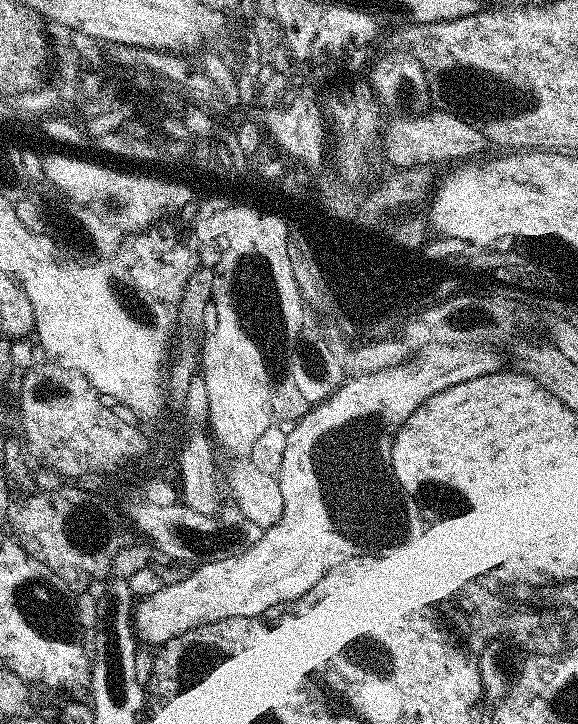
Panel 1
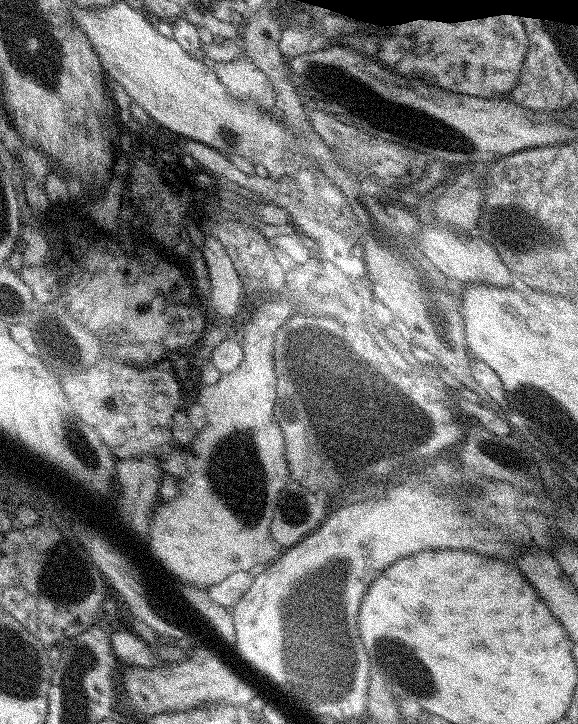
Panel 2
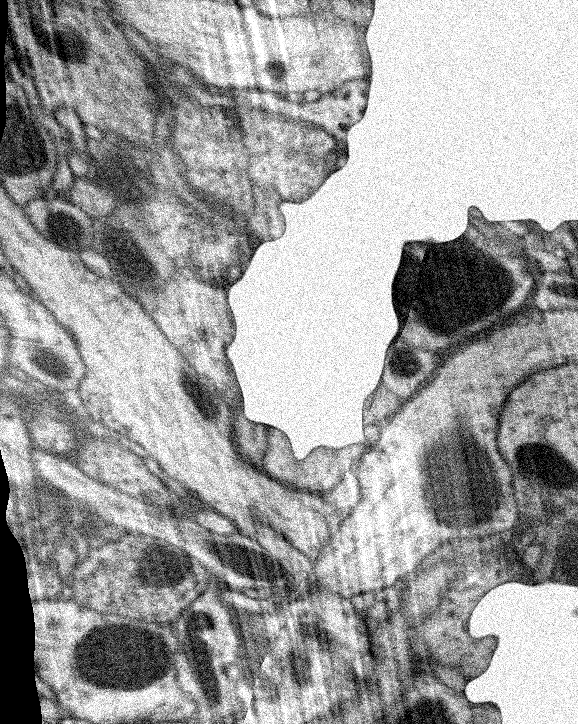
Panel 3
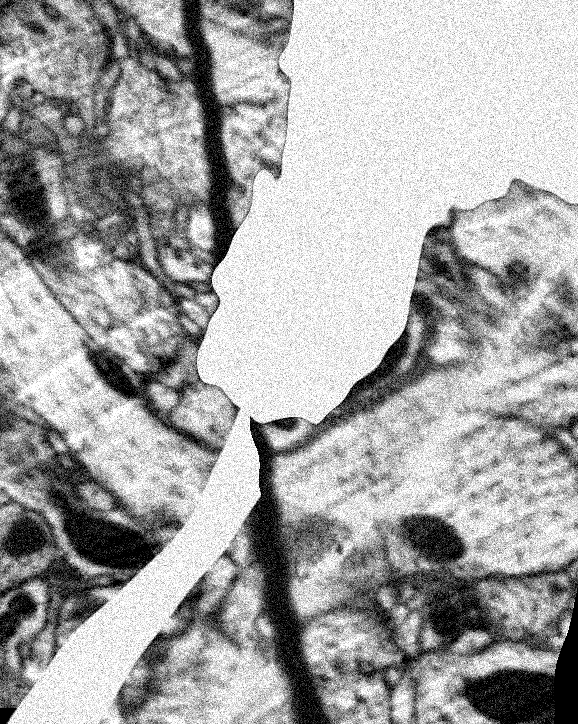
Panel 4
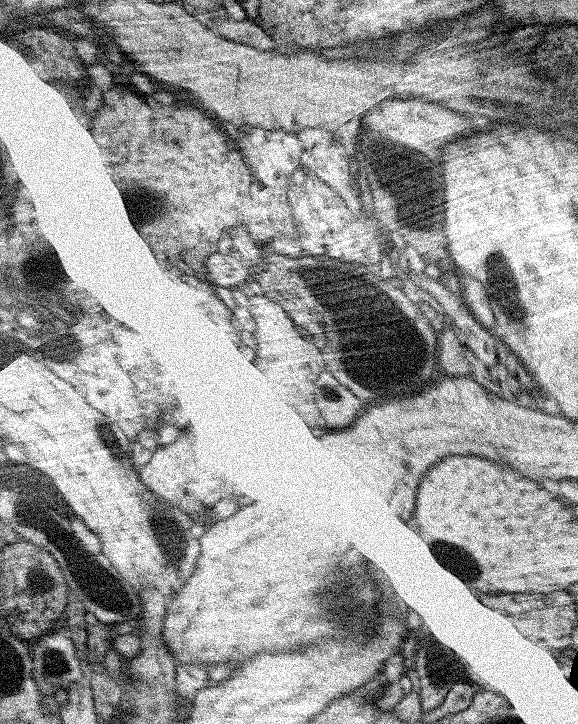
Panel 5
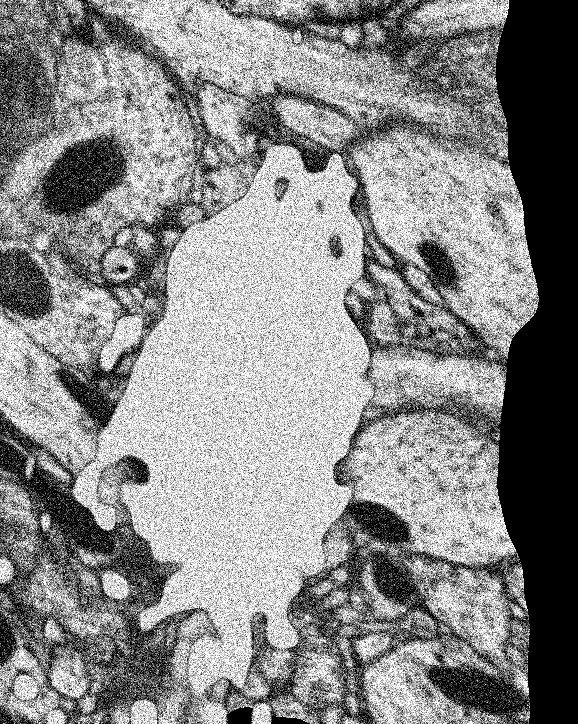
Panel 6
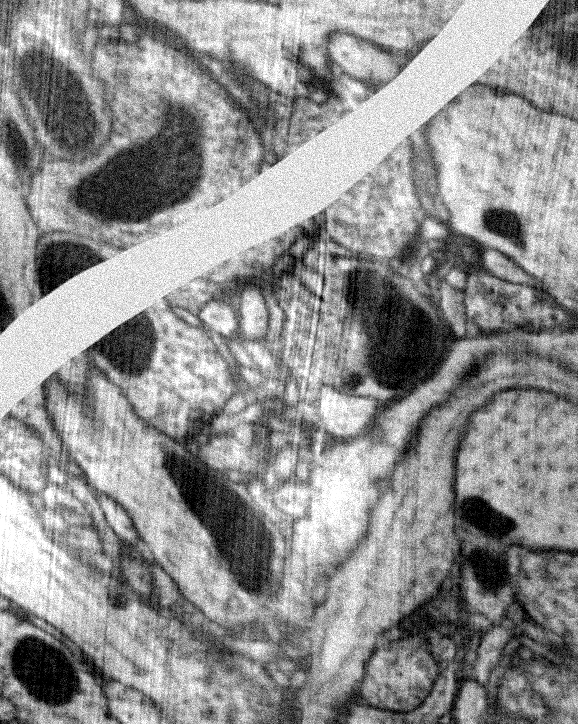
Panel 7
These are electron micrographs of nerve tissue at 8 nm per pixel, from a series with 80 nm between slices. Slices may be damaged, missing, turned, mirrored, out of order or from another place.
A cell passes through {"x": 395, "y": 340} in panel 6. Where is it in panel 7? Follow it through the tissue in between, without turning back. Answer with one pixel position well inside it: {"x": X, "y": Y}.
{"x": 453, "y": 304}

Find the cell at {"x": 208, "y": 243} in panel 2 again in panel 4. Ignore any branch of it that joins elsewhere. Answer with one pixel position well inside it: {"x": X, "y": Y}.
{"x": 203, "y": 232}

